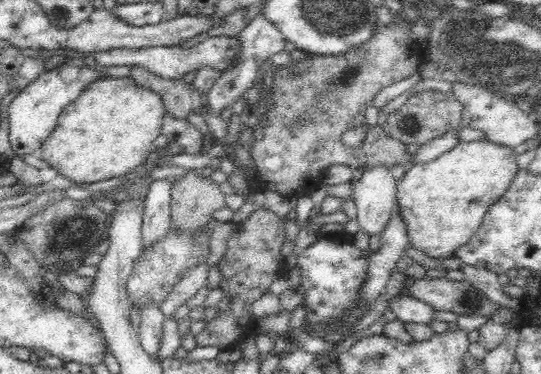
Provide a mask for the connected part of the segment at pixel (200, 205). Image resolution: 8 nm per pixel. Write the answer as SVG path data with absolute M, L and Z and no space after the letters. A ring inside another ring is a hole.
M189 169L181 177L176 177L172 185L170 224L178 231L199 231L212 218L212 214L225 205L225 194L219 190L219 184L210 177L201 176L199 170Z

